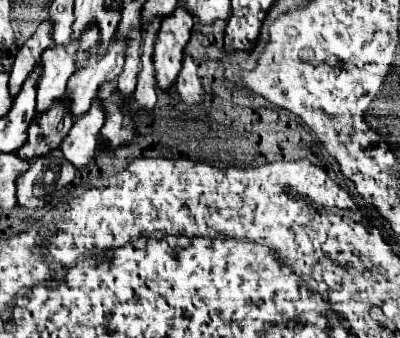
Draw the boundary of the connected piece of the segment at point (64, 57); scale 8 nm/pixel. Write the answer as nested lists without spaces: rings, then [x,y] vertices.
[[[92,22],[82,33],[80,46],[79,40],[73,40],[71,46],[59,46],[43,52],[43,72],[37,82],[37,114],[43,114],[43,110],[49,110],[55,102],[59,102],[59,98],[63,98],[71,74],[86,65],[89,51],[98,40],[99,28]]]

